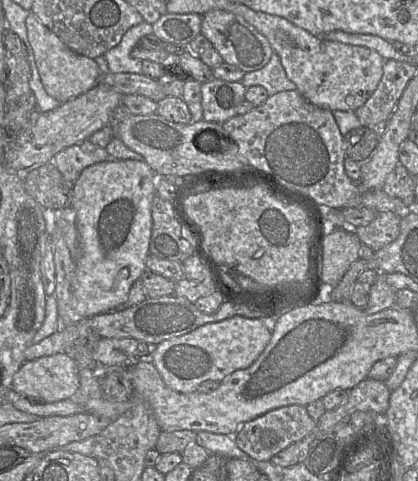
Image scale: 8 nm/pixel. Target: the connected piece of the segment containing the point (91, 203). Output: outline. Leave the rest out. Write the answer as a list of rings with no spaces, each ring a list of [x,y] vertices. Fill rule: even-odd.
[[[111,159],[85,168],[71,188],[71,207],[59,212],[60,217],[71,217],[80,235],[82,255],[76,261],[72,282],[73,309],[81,317],[92,317],[115,310],[124,303],[133,283],[141,278],[146,268],[152,233],[151,205],[156,194],[156,172],[145,162]]]

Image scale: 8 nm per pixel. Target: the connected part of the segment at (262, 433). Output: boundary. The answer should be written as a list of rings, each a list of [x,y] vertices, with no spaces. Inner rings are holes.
[[[289,405],[270,410],[246,422],[233,437],[238,447],[251,458],[258,461],[269,461],[280,451],[309,435],[315,429],[316,423],[317,421],[307,413],[305,406]]]

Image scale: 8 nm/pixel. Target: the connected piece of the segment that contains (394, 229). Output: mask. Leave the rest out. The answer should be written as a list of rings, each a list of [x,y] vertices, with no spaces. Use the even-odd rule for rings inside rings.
[[[381,212],[368,225],[357,227],[355,234],[362,244],[376,252],[397,239],[400,234],[400,219],[394,212]]]

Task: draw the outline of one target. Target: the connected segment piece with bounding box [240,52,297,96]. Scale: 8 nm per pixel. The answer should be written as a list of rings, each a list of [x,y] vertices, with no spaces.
[[[275,52],[263,68],[245,73],[240,83],[245,88],[262,86],[269,96],[282,91],[297,90],[295,83],[288,79],[280,57]]]

